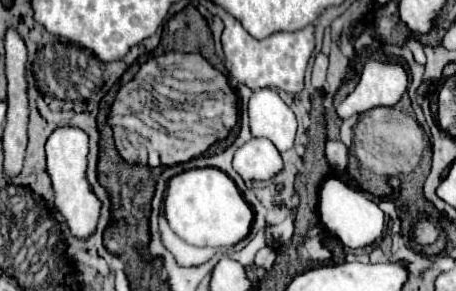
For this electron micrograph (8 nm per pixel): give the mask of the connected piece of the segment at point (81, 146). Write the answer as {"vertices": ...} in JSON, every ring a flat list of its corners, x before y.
{"vertices":[[61,127,55,129,53,135,47,139,47,171,53,181,55,203,53,211,57,217,63,217,69,223,69,231,75,233,79,239,89,237,95,231,99,219,99,199,93,195,85,171,87,171,87,153,89,153,89,137,77,127]]}

